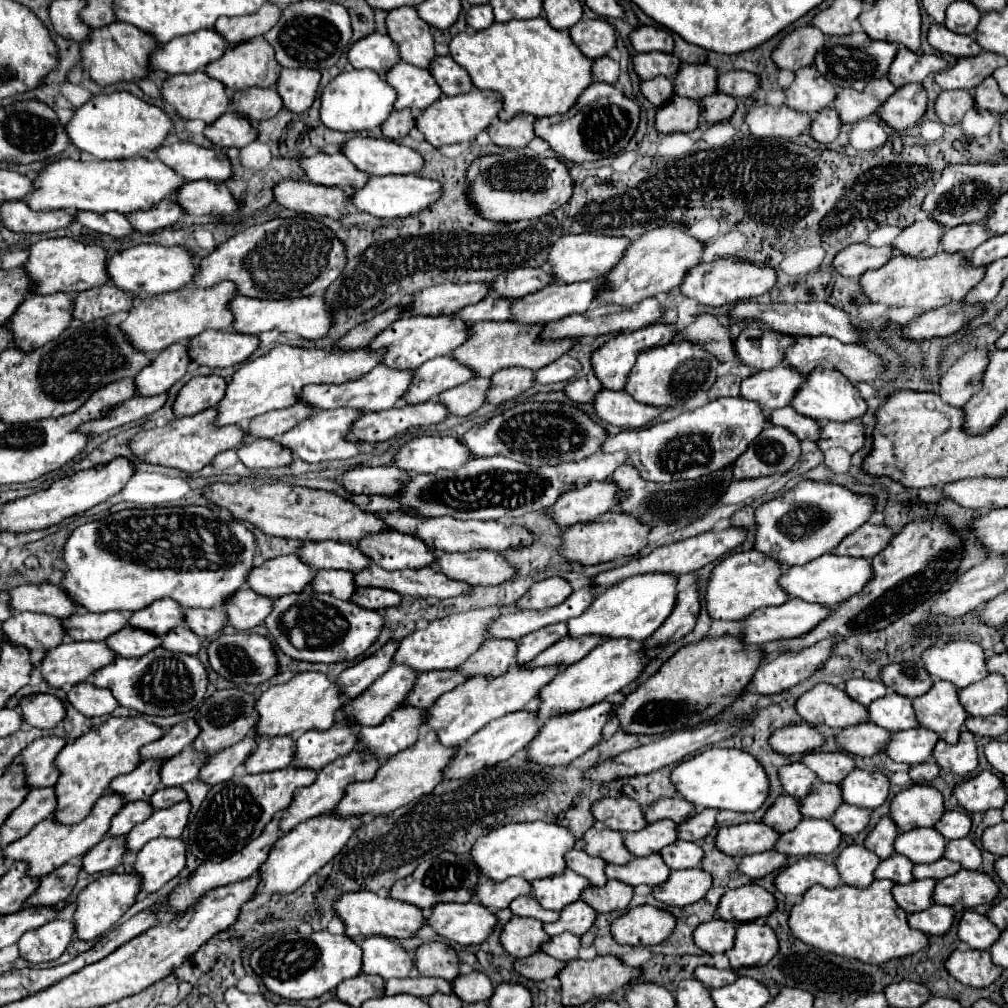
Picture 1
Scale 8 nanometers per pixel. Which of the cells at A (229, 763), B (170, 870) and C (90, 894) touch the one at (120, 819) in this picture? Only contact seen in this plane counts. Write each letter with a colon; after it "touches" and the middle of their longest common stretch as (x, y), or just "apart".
A: apart
B: apart
C: apart

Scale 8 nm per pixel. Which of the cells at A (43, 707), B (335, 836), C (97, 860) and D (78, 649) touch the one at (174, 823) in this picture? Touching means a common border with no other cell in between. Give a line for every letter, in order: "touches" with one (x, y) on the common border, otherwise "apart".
A: apart
B: apart
C: touches (123, 845)
D: apart

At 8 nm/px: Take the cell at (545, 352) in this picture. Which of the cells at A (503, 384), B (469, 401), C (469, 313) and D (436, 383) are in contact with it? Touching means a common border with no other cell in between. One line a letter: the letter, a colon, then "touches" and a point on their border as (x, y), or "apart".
A: touches (513, 366)
B: touches (483, 377)
C: touches (489, 320)
D: touches (463, 365)

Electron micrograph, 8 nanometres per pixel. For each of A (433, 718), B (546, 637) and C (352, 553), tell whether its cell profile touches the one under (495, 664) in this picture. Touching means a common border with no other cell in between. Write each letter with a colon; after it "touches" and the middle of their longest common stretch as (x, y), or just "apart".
A: touches (491, 678)
B: touches (515, 652)
C: apart

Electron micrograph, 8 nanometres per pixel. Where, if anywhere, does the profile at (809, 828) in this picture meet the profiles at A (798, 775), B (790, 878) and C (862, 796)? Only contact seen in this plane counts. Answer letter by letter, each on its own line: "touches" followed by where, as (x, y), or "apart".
A: apart
B: touches (808, 856)
C: apart

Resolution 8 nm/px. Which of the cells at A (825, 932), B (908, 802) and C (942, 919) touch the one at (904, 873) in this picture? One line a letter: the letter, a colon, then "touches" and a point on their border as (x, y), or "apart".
A: touches (886, 878)
B: apart
C: apart

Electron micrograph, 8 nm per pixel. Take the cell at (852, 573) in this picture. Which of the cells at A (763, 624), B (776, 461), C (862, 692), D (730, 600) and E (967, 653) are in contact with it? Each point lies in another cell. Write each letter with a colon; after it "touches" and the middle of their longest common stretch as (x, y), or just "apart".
A: touches (811, 602)
B: apart
C: apart
D: touches (781, 586)
E: apart

